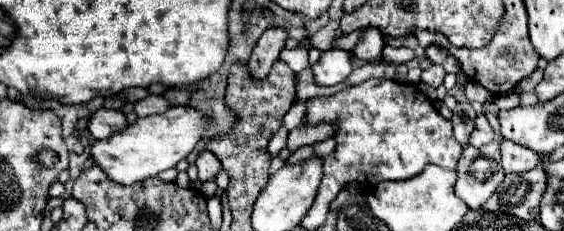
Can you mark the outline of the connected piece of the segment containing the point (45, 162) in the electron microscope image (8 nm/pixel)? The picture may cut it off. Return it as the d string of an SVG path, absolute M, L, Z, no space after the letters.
M44 148L44 150L36 152L34 160L40 164L40 168L54 168L56 162L58 162L58 154L52 152L52 150L48 150L48 148Z

